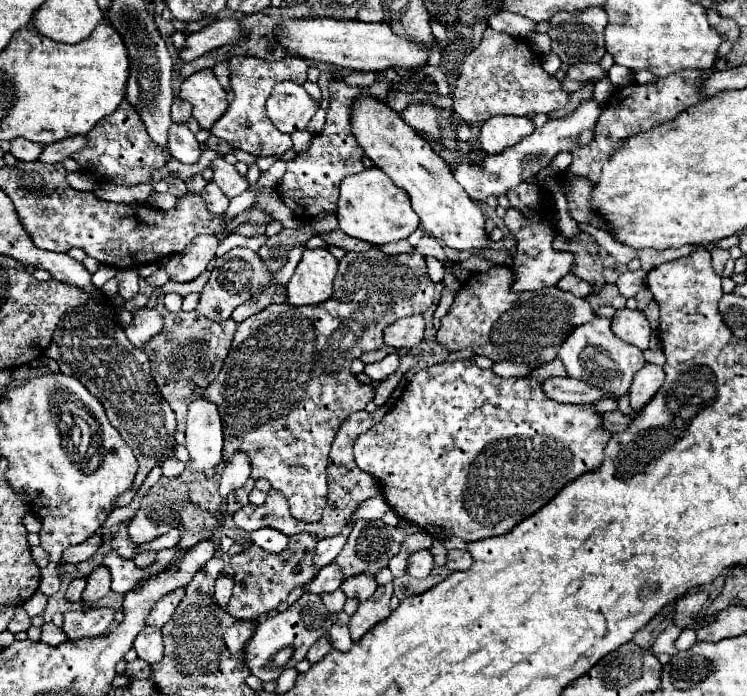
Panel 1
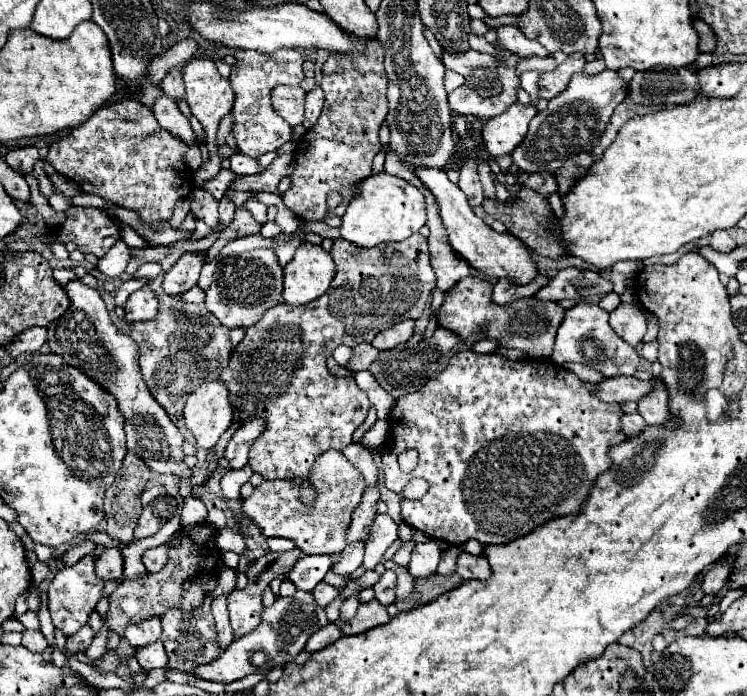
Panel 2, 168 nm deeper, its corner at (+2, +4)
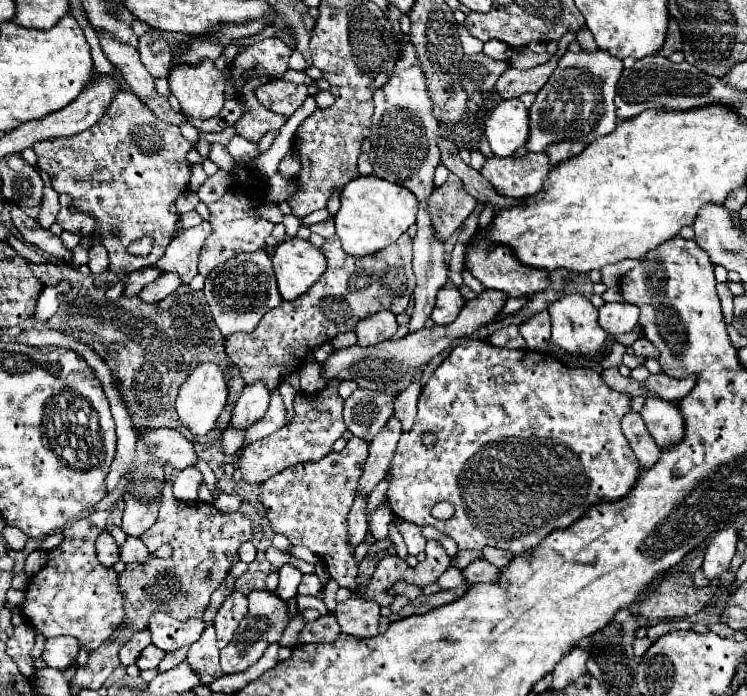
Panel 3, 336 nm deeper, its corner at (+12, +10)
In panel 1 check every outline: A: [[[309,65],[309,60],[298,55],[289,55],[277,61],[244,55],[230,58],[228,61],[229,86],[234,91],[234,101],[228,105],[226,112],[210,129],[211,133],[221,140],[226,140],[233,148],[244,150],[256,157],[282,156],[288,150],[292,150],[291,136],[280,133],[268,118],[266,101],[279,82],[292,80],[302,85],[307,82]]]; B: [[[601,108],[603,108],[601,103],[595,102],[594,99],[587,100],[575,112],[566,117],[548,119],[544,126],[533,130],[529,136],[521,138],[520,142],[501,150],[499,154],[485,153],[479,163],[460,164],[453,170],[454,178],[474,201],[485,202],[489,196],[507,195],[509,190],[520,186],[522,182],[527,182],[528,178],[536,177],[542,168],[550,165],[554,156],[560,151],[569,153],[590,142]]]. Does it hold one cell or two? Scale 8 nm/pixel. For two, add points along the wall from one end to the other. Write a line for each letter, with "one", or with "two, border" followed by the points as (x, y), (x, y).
A: one
B: one

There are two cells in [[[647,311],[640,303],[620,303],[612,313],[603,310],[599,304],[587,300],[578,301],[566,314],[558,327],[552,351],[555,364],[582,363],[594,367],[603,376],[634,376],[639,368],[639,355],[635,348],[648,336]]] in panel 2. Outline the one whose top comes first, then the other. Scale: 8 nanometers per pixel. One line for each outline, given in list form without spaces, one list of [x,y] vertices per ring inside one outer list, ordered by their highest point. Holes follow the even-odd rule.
[[[587,300],[578,301],[574,308],[566,310],[556,333],[551,357],[555,364],[563,366],[565,363],[586,364],[610,379],[618,376],[634,376],[641,359],[635,348],[626,345],[626,342],[612,331],[609,313],[599,304],[591,304]]]
[[[620,303],[616,310],[609,313],[612,331],[622,338],[626,345],[638,348],[642,339],[648,336],[647,311],[640,303]]]

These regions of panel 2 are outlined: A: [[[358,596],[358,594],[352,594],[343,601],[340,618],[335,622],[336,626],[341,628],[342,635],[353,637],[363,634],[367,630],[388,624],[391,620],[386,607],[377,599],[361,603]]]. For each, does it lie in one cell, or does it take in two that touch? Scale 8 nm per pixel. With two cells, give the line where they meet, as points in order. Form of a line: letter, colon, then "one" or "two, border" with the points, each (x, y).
A: two, border (360, 602), (355, 613), (341, 628)

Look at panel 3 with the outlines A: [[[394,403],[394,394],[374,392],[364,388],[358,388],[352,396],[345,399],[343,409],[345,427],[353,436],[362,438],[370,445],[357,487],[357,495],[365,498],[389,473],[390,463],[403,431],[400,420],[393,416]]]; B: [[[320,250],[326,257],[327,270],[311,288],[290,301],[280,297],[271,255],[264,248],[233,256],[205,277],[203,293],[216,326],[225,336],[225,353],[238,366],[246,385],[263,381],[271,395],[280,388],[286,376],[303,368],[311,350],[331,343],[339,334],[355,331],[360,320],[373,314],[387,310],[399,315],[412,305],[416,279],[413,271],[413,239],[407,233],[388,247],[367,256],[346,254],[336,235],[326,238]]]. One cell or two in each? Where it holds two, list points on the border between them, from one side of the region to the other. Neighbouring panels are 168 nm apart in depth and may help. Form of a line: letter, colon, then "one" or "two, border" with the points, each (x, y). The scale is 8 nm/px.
A: two, border (392, 415), (373, 436), (370, 443)
B: two, border (283, 299), (259, 320), (252, 331), (232, 333), (225, 339)

